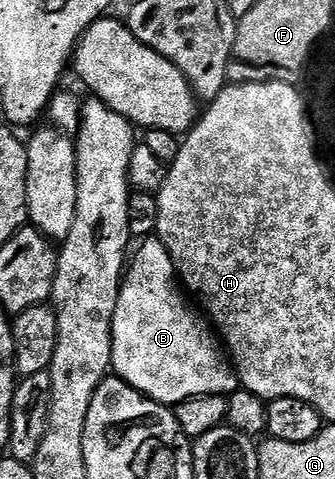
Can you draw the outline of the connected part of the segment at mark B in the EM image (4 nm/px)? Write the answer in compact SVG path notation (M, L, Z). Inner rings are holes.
M146 238L139 244L142 245L139 246L138 253L135 256L133 253L125 269L122 289L116 302L116 314L112 326L113 371L124 383L131 384L149 400L157 400L159 404L167 406L176 406L197 396L229 397L240 387L238 374L227 365L227 369L222 365L224 352L215 329L197 311L194 313L190 309L191 301L180 287L180 277L175 272L172 258L162 245L162 241L157 238Z

